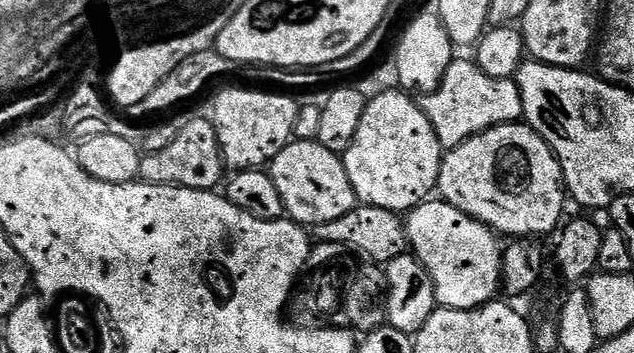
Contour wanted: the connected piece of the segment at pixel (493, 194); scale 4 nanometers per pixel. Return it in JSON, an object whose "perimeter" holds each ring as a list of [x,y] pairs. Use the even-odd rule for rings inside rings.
{"perimeter":[[[519,122],[494,126],[485,132],[474,134],[459,146],[450,147],[444,153],[443,163],[439,169],[437,194],[442,201],[448,202],[461,213],[476,218],[478,222],[495,231],[496,235],[507,240],[539,240],[544,237],[542,234],[554,235],[565,218],[563,205],[569,202],[557,156],[536,130]]]}

